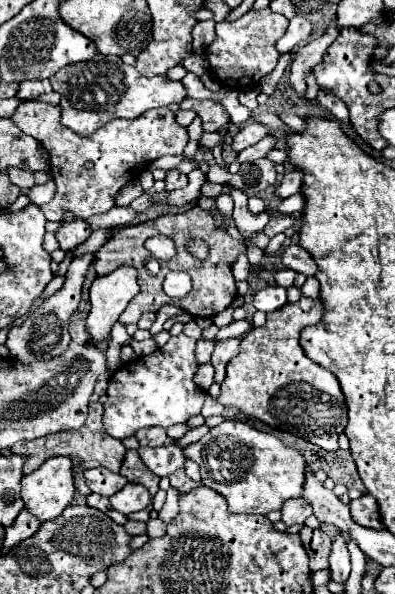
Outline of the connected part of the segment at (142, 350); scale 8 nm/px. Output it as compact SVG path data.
M153 337L141 342L133 340L130 345L137 357L147 356L158 348L158 345Z

